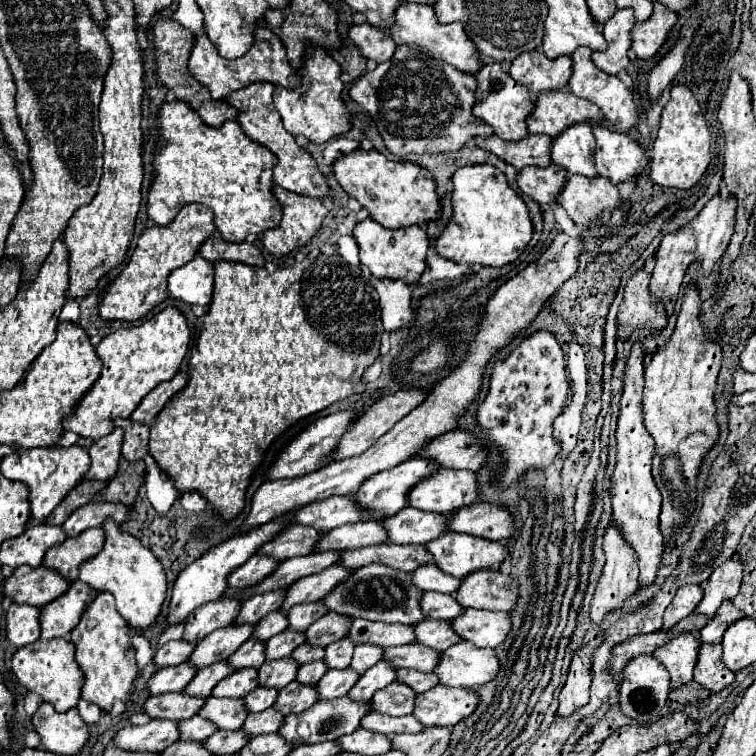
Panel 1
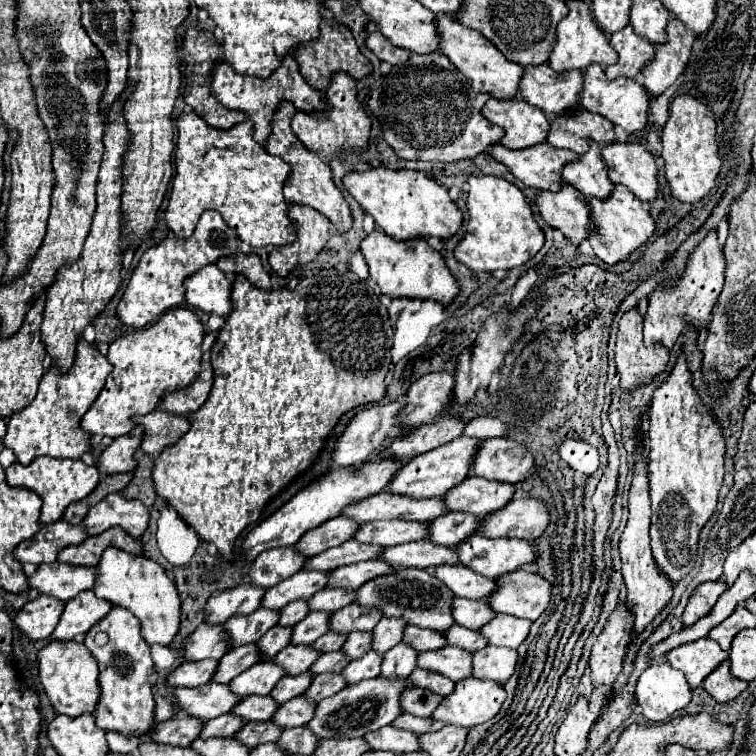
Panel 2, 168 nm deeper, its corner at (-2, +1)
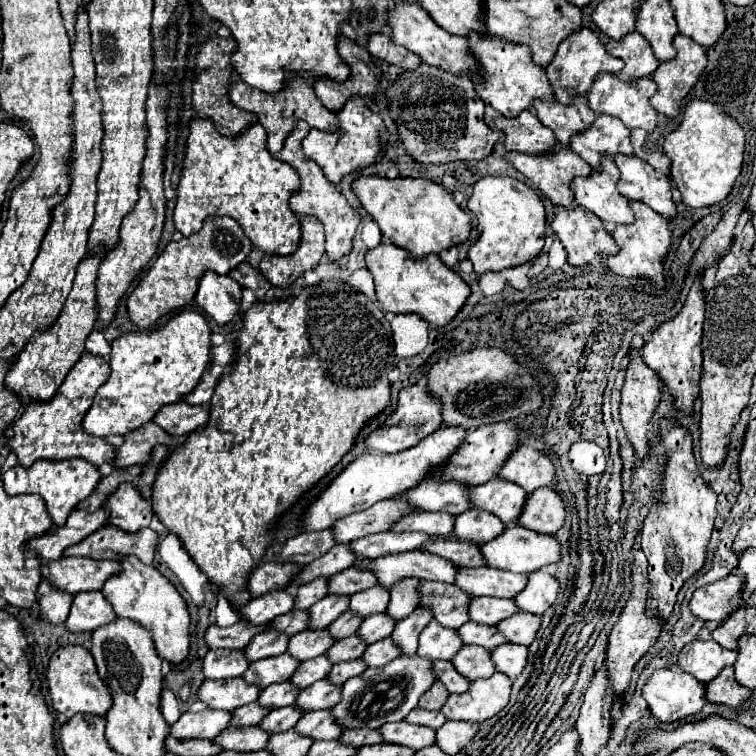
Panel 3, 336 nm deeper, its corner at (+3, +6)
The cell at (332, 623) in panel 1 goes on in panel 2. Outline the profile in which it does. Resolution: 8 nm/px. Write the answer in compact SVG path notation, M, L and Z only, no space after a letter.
M351 603L331 615L331 629L345 635L351 631L373 631L381 617L383 617L381 609Z

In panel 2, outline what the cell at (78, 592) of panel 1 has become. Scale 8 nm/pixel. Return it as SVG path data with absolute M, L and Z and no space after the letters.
M83 591L65 603L65 611L59 619L53 639L73 639L75 635L85 635L97 621L101 621L113 605L95 597L93 591Z

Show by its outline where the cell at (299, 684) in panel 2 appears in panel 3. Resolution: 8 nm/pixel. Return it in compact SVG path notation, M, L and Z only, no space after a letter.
M318 656L318 658L312 658L312 660L304 660L300 662L300 666L296 668L296 672L292 674L292 678L288 680L292 686L296 688L308 688L312 686L314 682L322 680L328 672L330 672L330 662L326 656Z

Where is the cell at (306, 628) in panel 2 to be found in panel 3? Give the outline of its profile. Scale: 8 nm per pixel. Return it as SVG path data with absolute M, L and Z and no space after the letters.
M324 596L322 600L318 600L310 610L310 618L308 618L308 628L310 630L322 630L328 628L328 624L332 624L332 620L336 620L342 612L346 612L348 608L348 596Z

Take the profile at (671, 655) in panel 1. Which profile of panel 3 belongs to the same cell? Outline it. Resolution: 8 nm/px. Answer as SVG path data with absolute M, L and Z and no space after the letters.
M692 640L678 654L678 668L700 682L712 680L724 666L736 662L736 650L726 650L714 640Z

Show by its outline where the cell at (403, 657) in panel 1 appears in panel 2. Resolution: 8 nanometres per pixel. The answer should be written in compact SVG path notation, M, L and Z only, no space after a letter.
M447 645L439 651L419 653L417 665L421 669L437 671L453 681L463 681L463 679L473 675L473 653Z

